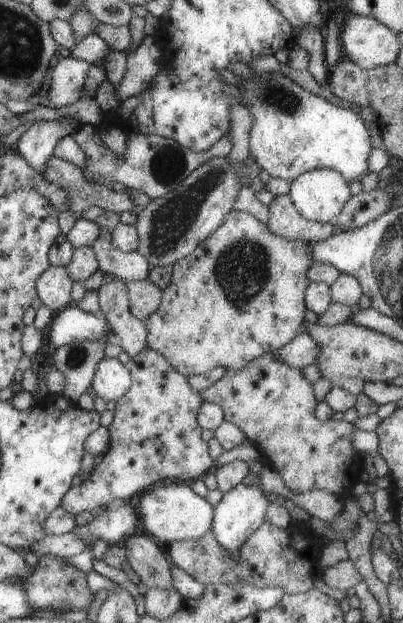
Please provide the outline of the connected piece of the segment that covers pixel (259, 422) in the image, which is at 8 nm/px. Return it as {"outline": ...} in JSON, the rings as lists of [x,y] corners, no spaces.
{"outline":[[[273,352],[258,356],[242,370],[228,369],[218,382],[200,391],[200,396],[222,408],[225,421],[238,426],[246,439],[258,446],[262,461],[280,474],[285,486],[292,492],[304,494],[314,489],[326,490],[340,498],[340,494],[348,494],[348,490],[360,480],[360,472],[365,466],[360,451],[352,444],[356,426],[345,421],[318,420],[314,416],[318,400],[312,384],[304,378],[300,368],[286,366]]]}

